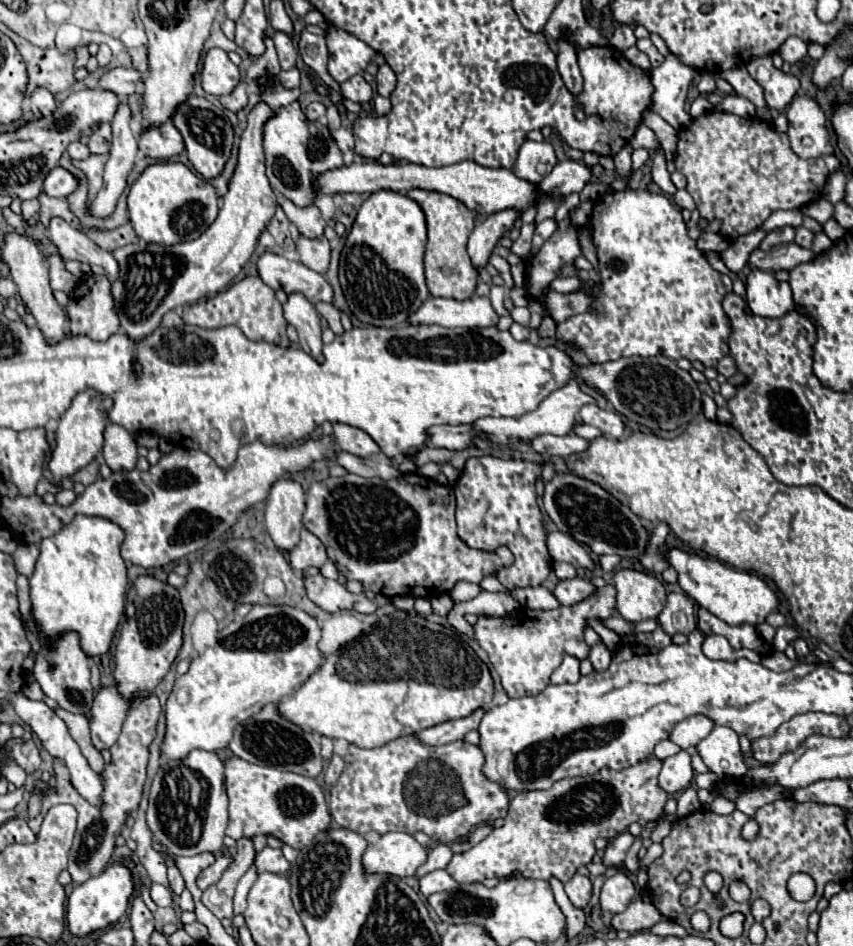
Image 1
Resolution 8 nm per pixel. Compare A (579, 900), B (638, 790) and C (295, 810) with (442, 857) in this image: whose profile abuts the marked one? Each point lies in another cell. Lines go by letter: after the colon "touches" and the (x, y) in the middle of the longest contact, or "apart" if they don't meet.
A: apart
B: touches (450, 861)
C: apart

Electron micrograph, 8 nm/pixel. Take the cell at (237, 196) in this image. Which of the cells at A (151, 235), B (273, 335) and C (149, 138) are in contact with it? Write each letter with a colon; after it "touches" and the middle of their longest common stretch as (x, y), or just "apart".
A: touches (187, 240)
B: touches (207, 296)
C: apart

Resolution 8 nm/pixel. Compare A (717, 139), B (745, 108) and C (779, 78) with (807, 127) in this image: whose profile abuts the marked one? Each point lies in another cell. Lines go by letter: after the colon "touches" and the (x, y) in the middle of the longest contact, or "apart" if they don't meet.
A: touches (796, 153)
B: apart
C: touches (789, 103)

